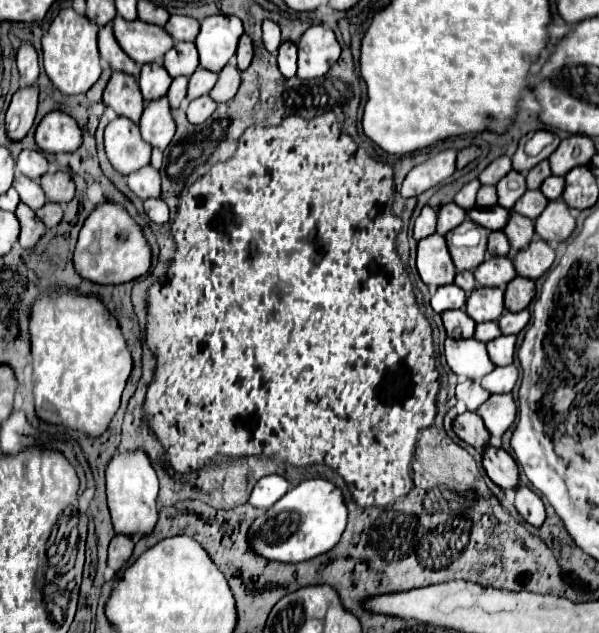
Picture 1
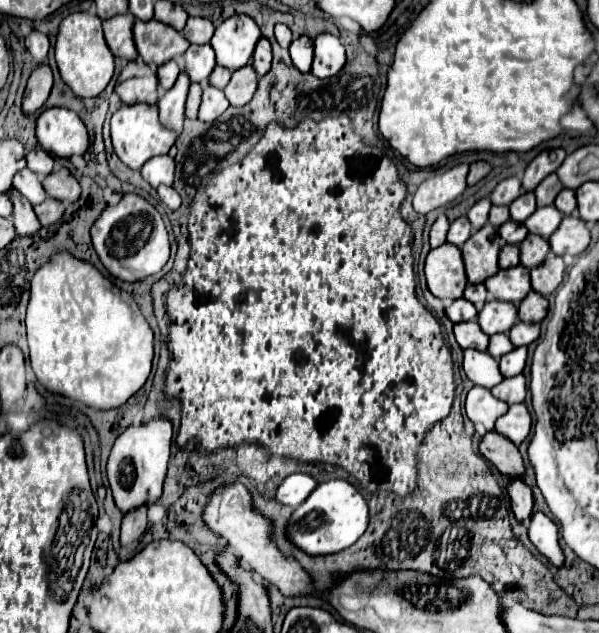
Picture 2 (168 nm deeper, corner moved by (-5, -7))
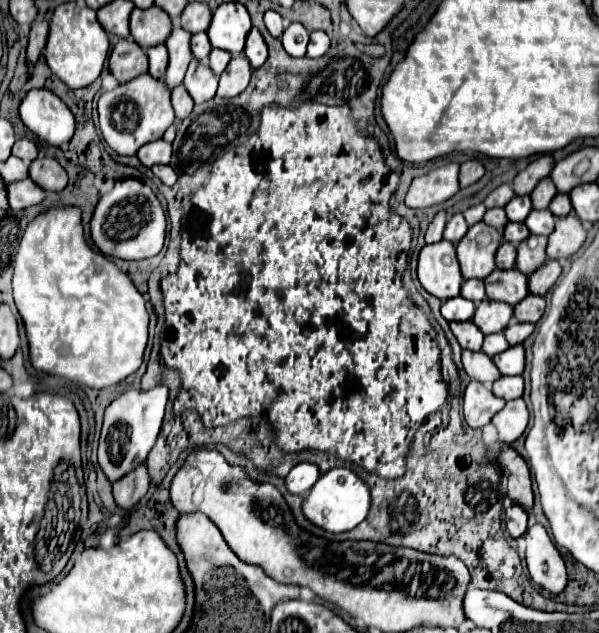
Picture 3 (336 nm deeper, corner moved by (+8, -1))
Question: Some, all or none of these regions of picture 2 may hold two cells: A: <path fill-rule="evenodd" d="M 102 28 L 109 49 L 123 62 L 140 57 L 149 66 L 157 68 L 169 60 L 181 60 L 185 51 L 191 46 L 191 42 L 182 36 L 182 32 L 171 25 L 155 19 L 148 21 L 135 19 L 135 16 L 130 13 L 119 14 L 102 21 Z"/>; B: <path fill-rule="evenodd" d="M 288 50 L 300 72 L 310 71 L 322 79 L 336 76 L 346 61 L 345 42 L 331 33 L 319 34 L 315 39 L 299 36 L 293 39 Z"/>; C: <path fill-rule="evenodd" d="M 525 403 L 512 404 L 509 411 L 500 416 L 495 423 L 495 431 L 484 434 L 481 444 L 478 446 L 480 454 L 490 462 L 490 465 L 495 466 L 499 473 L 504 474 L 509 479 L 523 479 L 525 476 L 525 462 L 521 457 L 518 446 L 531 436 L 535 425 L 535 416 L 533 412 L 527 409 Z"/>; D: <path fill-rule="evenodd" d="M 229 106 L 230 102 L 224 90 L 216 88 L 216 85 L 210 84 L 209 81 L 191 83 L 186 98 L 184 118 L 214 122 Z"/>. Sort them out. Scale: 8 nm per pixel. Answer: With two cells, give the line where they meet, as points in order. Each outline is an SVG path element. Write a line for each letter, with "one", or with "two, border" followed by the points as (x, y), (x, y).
A: two, border (136, 19), (132, 26), (132, 37), (138, 56)
B: two, border (314, 39), (313, 55), (310, 71)
C: two, border (493, 431), (508, 437), (517, 446)
D: two, border (200, 83), (201, 99), (197, 112), (198, 118)

